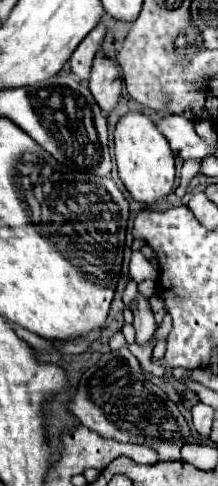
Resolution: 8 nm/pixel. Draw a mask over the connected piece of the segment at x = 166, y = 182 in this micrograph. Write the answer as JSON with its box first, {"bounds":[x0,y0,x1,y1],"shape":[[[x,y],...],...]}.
{"bounds":[114,111,174,203],"shape":[[[130,111],[124,117],[120,117],[116,131],[114,131],[114,153],[116,153],[116,165],[118,175],[122,183],[126,185],[128,193],[142,203],[154,203],[162,197],[166,197],[174,187],[174,153],[162,137],[162,133],[156,129],[152,117]]]}

